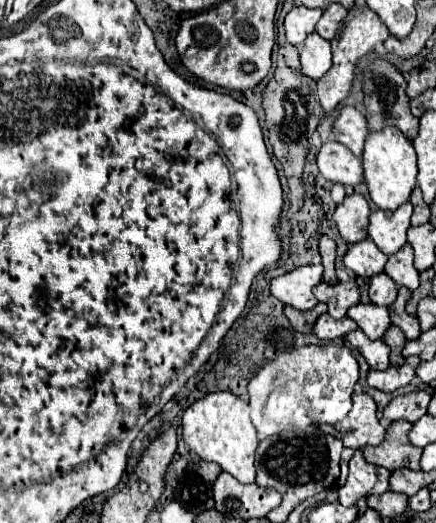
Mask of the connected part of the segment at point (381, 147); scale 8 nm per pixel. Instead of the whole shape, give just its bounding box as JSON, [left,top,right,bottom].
[364,127,416,211]

